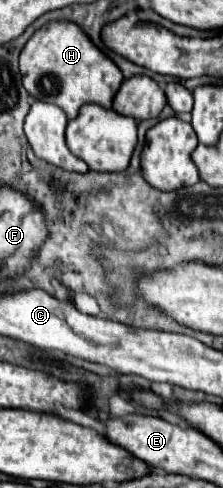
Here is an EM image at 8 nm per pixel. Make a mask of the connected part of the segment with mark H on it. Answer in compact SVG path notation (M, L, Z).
M51 21L49 25L37 29L21 51L19 69L23 75L23 87L29 95L37 101L61 107L67 119L75 119L79 107L85 103L97 103L111 109L111 101L123 81L119 67L103 55L77 25L67 21Z

